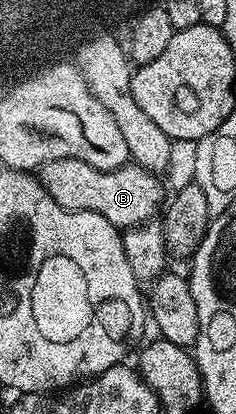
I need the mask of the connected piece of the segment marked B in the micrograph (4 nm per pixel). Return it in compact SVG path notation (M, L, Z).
M75 157L52 159L38 166L36 176L44 191L48 191L48 195L52 195L52 199L56 199L62 209L79 209L104 215L104 219L108 219L108 223L112 223L120 231L151 220L164 205L163 182L155 174L135 163L121 165L112 171L100 171Z

